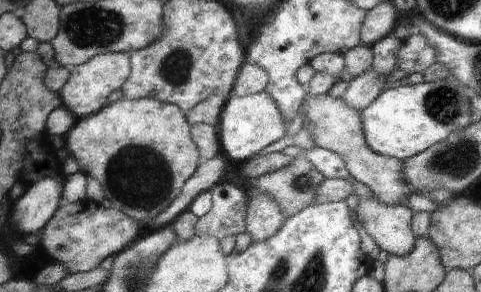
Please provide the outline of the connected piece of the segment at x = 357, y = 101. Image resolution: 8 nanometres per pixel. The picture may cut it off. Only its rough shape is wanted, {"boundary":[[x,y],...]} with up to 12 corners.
{"boundary":[[364,72],[341,98],[364,110],[384,90],[388,75]]}

